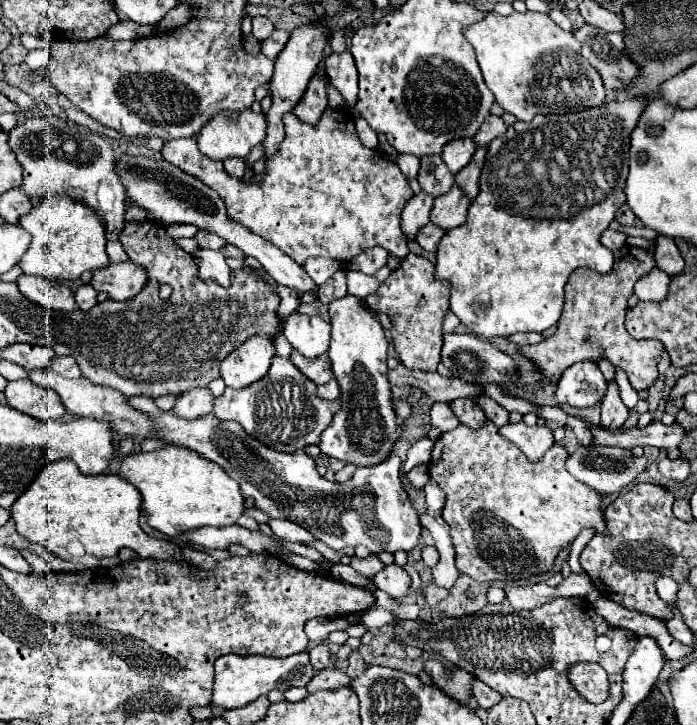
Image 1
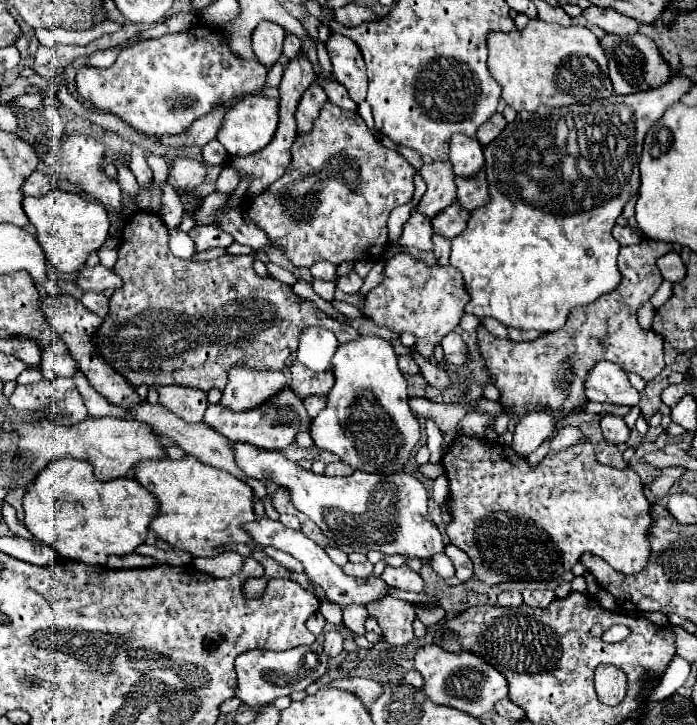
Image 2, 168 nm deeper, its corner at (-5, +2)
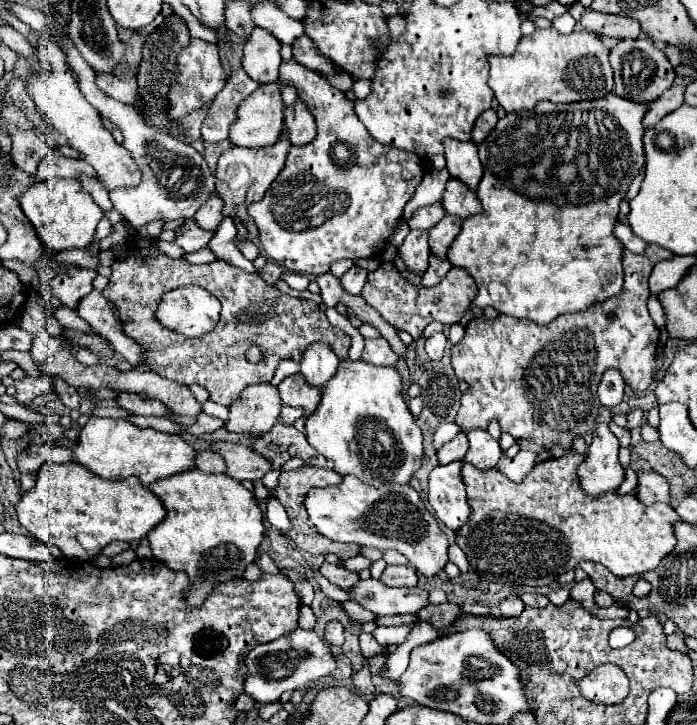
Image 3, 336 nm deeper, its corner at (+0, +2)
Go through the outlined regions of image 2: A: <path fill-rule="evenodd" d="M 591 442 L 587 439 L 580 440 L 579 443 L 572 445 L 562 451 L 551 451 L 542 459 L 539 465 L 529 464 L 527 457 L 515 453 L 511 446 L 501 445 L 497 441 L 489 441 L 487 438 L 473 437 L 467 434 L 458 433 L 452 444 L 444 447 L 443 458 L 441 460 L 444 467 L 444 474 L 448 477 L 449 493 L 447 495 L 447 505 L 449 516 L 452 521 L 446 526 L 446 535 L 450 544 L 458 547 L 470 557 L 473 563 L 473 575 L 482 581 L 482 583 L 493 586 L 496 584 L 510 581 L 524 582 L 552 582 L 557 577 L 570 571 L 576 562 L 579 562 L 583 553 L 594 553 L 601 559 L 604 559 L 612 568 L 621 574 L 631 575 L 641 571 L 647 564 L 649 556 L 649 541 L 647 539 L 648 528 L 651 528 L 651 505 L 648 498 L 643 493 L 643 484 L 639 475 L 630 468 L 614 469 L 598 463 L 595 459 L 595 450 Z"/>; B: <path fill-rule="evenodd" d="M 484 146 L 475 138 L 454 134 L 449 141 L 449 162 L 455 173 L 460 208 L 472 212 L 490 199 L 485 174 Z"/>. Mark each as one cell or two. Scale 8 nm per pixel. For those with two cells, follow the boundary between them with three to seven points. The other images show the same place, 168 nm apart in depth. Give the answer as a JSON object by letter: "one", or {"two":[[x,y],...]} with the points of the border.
{"A":"one","B":{"two":[[483,167],[472,176],[455,176]]}}

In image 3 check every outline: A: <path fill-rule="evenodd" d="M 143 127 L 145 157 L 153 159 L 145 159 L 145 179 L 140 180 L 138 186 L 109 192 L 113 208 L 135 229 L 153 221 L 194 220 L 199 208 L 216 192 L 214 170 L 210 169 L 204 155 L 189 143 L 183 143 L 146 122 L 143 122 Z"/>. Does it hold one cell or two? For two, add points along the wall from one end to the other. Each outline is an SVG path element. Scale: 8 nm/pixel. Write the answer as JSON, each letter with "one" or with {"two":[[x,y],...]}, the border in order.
{"A":"one"}

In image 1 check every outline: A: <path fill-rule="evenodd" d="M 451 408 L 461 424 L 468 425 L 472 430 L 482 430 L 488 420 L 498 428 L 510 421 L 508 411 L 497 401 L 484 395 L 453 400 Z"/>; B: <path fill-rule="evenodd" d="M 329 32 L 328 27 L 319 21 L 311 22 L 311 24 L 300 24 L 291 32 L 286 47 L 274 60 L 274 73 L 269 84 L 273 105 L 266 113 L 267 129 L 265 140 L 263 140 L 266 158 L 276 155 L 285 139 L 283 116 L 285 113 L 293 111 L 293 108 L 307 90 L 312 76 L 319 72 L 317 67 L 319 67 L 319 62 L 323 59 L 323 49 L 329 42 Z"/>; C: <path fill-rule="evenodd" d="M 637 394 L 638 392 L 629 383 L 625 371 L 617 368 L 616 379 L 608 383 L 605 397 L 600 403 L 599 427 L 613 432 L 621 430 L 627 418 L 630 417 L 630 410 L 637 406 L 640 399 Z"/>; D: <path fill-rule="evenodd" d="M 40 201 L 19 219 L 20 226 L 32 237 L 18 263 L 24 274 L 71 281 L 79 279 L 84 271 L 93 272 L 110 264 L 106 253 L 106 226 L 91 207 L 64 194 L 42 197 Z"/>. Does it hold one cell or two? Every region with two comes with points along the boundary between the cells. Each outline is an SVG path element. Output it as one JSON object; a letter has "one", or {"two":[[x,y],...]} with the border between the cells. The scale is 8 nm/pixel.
{"A":{"two":[[470,399],[480,409],[488,419]]},"B":"one","C":{"two":[[614,380],[618,389],[618,395],[629,410]]},"D":"one"}

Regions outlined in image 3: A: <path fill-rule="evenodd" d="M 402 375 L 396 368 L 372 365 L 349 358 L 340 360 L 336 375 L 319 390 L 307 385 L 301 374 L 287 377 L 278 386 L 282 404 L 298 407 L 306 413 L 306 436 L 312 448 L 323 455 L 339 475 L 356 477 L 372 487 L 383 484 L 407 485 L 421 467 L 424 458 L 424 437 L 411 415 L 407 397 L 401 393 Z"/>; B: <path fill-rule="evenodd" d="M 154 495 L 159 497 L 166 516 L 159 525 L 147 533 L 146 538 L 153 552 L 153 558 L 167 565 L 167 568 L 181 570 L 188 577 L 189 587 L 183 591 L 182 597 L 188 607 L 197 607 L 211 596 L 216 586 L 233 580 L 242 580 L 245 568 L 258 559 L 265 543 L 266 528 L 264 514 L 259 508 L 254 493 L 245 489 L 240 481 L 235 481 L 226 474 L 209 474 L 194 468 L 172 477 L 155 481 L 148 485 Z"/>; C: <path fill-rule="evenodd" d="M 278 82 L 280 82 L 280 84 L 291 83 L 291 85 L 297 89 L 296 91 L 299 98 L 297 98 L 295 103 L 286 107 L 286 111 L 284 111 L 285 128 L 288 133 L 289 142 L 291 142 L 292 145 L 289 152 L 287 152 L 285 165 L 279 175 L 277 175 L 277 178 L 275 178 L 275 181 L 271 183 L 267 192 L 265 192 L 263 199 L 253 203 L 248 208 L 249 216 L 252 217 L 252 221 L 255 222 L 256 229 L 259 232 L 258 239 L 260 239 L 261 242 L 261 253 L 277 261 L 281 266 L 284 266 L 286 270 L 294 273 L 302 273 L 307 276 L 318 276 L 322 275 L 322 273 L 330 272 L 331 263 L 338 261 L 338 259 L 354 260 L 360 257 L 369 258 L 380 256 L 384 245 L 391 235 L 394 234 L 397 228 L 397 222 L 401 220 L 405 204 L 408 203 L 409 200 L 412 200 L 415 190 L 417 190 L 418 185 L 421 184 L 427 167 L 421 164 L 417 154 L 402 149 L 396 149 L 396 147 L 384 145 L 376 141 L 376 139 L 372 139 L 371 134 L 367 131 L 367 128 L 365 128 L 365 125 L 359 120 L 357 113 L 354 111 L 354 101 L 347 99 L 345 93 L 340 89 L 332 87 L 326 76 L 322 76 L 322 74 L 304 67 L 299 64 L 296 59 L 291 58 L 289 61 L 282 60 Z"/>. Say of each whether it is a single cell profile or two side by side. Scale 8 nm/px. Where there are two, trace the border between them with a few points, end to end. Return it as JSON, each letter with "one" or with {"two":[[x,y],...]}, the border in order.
{"A":{"two":[[322,390],[318,406],[311,414],[306,416]]},"B":"one","C":{"two":[[299,97],[315,119],[316,132],[315,136],[307,144],[300,146],[292,145]]}}

